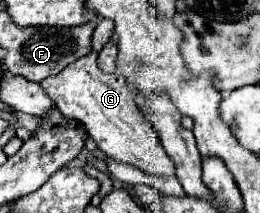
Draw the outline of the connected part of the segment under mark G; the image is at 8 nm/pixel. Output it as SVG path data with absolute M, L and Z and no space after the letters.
M91 50L87 56L77 58L73 64L61 70L61 74L45 78L41 82L41 88L49 94L55 106L61 108L61 112L67 118L77 118L85 122L99 150L105 152L115 162L135 166L147 174L175 176L173 160L167 156L165 148L161 146L153 126L145 122L145 116L137 108L135 94L131 94L131 88L127 86L125 78L117 72L105 74L103 70L99 70L95 58L97 52Z

